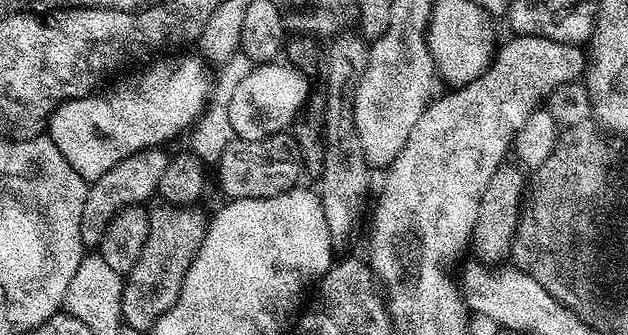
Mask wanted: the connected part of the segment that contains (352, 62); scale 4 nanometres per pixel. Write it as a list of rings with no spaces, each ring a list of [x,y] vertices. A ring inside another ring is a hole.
[[[339,36],[333,39],[329,43],[330,54],[328,50],[324,58],[324,89],[327,92],[326,151],[320,179],[320,197],[324,208],[324,221],[328,224],[330,244],[334,248],[344,245],[353,236],[354,229],[366,210],[366,197],[370,194],[372,174],[372,168],[364,160],[354,123],[354,93],[370,63],[370,46],[361,37],[350,37]]]

